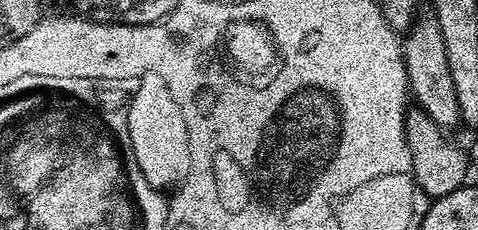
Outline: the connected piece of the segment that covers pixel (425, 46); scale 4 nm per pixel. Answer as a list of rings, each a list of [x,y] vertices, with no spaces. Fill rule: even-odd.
[[[433,17],[424,19],[405,32],[402,39],[402,60],[410,82],[410,95],[413,102],[414,99],[418,102],[415,104],[421,111],[428,113],[428,117],[436,121],[436,125],[451,129],[450,127],[462,123],[460,101],[456,99],[456,85],[452,82],[452,72],[448,70],[448,53],[444,50],[444,36],[440,33],[440,25]]]

